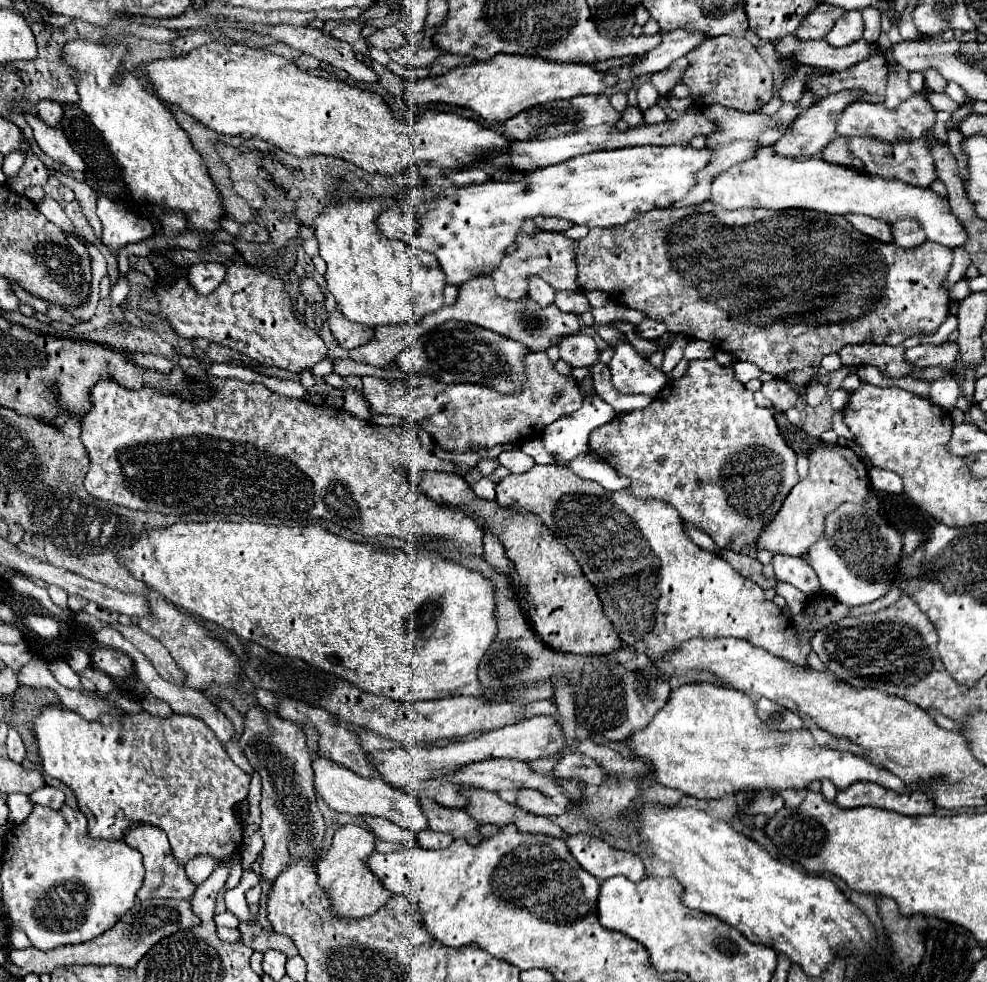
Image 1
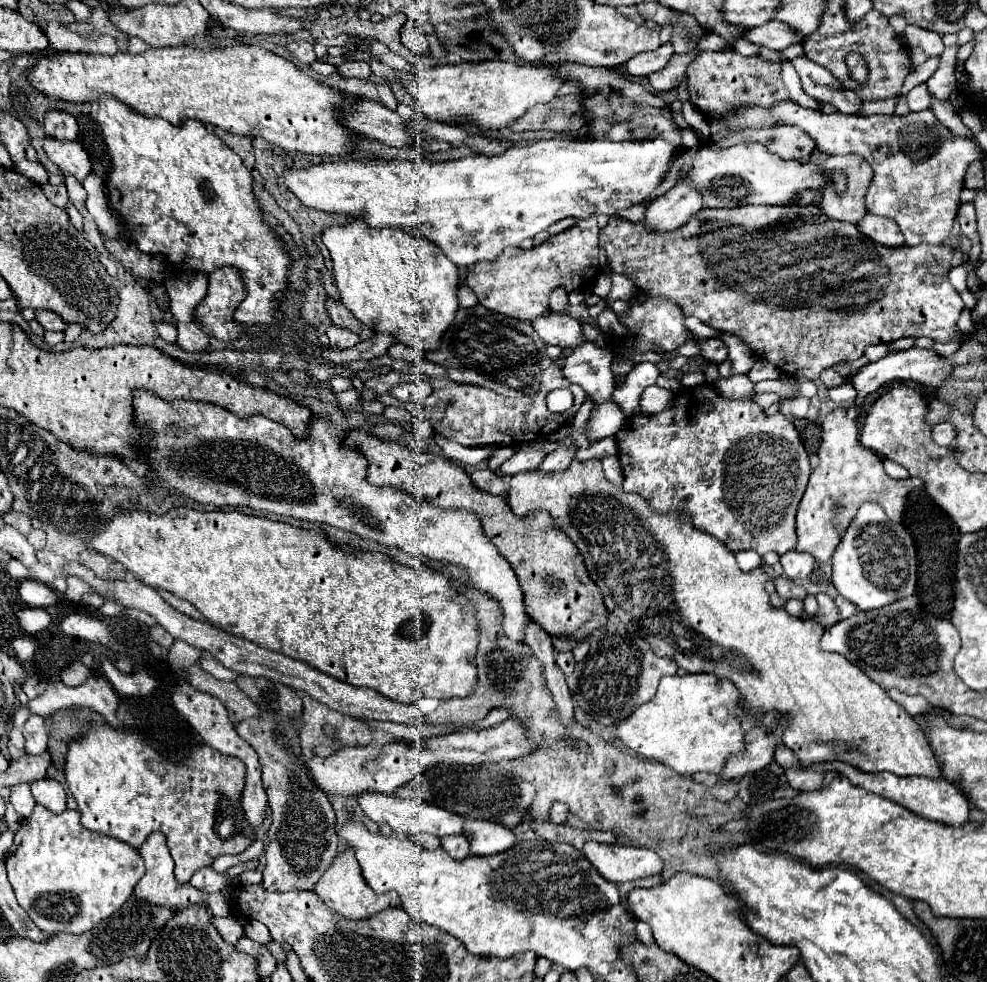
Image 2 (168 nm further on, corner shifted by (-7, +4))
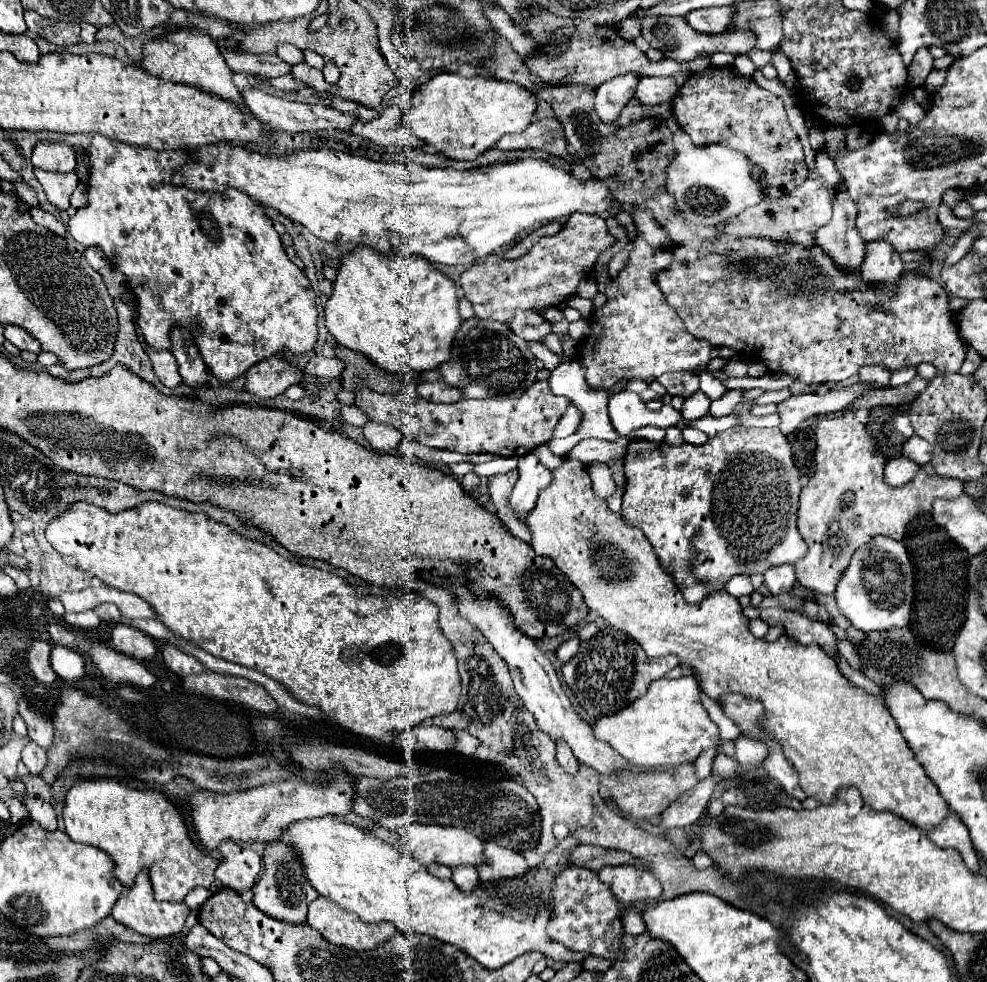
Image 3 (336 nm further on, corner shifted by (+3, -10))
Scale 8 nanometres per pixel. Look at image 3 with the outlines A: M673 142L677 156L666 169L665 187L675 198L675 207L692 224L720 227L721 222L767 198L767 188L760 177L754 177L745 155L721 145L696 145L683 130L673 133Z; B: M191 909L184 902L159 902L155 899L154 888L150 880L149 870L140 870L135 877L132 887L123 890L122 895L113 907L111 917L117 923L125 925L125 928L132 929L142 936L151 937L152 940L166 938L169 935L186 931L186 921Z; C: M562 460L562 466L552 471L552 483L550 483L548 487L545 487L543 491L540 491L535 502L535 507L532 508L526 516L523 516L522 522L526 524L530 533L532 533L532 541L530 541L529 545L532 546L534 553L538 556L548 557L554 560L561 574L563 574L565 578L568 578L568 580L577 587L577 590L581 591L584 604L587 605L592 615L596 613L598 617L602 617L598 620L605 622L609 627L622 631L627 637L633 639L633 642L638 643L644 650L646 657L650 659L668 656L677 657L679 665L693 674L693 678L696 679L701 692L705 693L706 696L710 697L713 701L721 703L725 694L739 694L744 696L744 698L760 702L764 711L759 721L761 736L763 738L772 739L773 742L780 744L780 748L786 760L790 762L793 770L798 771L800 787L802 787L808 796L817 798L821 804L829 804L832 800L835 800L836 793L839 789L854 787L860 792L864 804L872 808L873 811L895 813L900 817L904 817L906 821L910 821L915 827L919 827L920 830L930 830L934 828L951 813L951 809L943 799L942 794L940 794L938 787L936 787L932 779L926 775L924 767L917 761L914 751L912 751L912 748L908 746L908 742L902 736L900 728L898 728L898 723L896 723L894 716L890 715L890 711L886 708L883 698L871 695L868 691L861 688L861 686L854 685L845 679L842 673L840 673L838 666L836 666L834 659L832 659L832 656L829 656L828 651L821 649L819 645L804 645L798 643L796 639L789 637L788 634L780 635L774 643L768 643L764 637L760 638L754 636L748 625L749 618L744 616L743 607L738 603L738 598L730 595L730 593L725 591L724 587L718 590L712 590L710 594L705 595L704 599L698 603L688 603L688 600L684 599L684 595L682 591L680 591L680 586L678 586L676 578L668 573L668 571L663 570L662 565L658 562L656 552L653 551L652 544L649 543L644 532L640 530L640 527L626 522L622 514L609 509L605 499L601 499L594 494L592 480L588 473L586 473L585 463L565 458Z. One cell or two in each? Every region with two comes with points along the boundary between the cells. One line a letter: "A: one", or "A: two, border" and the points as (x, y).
A: one
B: one
C: one

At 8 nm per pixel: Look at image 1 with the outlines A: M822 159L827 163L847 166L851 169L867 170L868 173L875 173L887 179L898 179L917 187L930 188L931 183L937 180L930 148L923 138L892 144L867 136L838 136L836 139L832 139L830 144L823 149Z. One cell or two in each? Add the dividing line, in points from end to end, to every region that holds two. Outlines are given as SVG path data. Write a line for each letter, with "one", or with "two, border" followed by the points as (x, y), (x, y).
A: two, border (848, 137), (847, 147), (862, 162), (864, 169)

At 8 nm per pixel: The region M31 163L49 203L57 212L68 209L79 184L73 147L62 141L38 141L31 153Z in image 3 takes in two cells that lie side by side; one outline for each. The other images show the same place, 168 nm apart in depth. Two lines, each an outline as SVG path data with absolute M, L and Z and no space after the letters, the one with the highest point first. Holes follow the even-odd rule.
M42 140L35 143L31 153L33 168L67 173L75 171L76 156L73 147L62 141Z
M40 167L33 168L36 179L41 183L49 203L56 211L66 210L71 206L71 196L79 184L75 171L61 173L59 171L47 171Z

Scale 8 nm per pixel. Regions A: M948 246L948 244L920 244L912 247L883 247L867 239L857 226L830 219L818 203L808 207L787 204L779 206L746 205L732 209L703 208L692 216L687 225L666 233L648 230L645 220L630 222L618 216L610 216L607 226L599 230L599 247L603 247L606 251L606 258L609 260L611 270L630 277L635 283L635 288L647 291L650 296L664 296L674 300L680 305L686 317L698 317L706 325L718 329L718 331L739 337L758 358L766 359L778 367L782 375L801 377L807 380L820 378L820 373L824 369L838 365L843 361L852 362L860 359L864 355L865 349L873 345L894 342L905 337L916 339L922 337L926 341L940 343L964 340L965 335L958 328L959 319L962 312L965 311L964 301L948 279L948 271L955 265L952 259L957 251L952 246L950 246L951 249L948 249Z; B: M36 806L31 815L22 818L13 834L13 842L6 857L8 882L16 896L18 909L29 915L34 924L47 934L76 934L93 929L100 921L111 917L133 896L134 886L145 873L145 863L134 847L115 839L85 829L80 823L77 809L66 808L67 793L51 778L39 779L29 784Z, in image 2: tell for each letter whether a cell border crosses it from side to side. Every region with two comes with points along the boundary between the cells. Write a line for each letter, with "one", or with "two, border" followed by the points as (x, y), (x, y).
A: one
B: two, border (37, 804), (41, 804), (50, 811), (57, 813), (66, 809)

